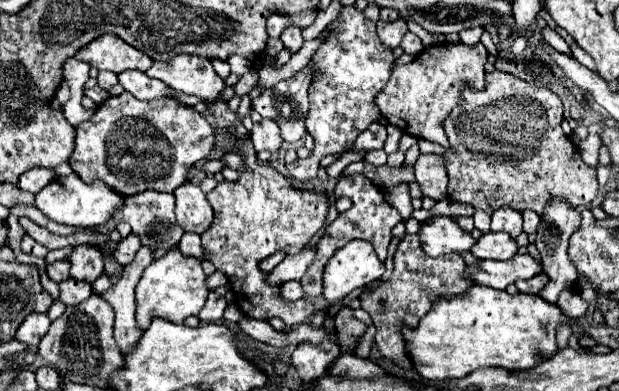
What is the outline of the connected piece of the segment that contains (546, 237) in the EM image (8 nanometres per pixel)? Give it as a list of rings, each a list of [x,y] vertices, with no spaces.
[[[552,200],[546,210],[544,210],[544,216],[542,216],[542,224],[540,228],[536,230],[538,238],[536,238],[536,246],[540,250],[540,262],[544,264],[544,274],[550,276],[550,282],[548,286],[540,292],[540,296],[546,300],[546,302],[552,302],[556,304],[558,300],[558,294],[564,290],[564,288],[570,288],[572,282],[576,282],[576,268],[574,264],[568,260],[568,240],[572,236],[574,230],[580,228],[580,214],[576,214],[576,210],[564,202],[564,200]]]

